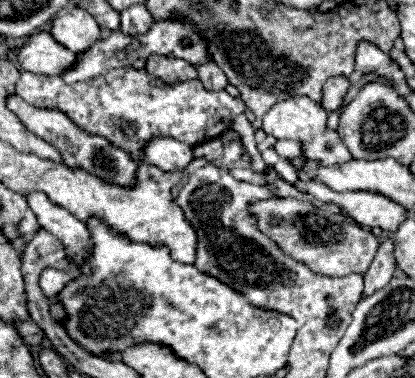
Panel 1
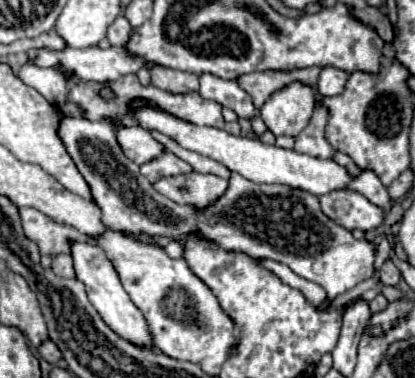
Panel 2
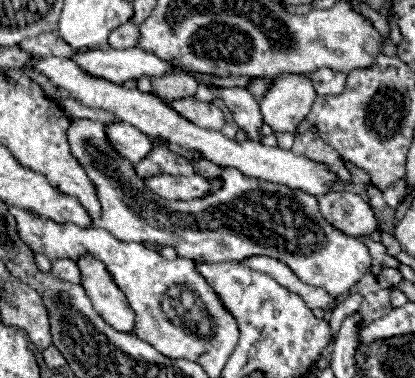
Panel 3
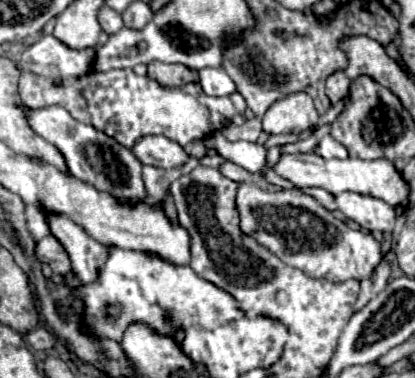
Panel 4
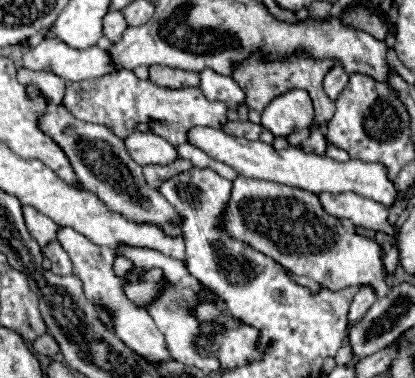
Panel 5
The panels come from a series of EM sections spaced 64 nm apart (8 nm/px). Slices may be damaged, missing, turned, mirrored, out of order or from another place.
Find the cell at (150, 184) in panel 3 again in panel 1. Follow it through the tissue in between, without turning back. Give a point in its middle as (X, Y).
(229, 246)

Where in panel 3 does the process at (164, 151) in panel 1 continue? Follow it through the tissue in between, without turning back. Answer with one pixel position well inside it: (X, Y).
(131, 143)

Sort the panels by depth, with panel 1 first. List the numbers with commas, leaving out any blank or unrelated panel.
1, 4, 5, 2, 3

